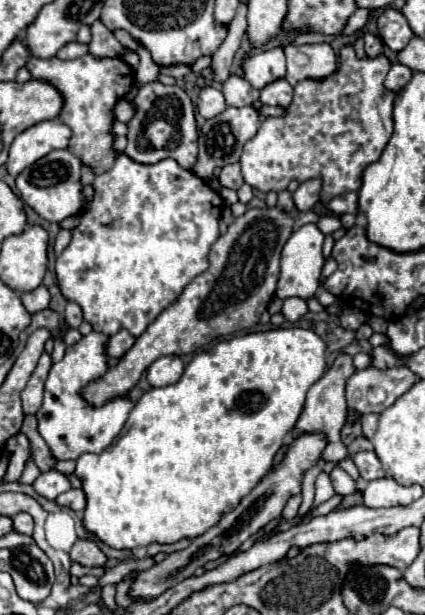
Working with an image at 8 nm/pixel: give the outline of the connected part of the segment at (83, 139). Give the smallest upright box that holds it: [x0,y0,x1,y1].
[26,53,134,175]

